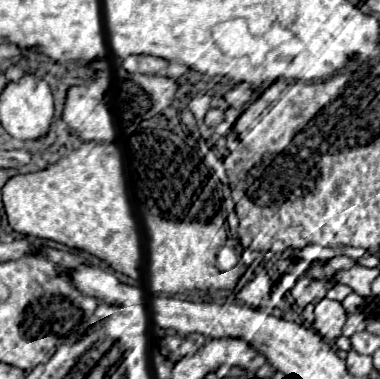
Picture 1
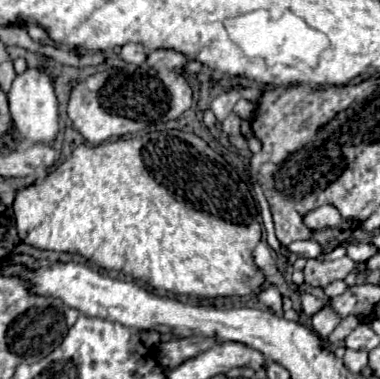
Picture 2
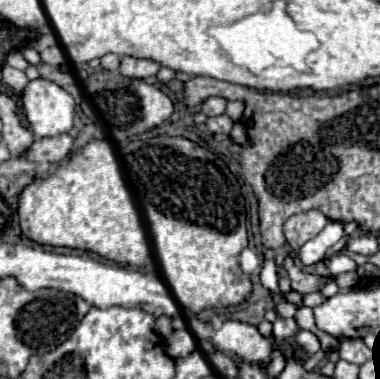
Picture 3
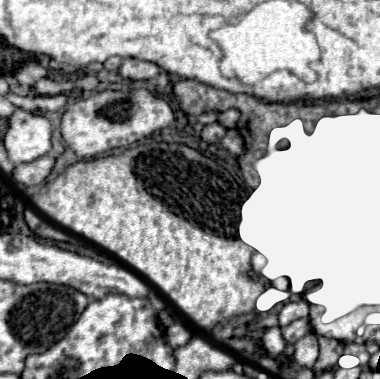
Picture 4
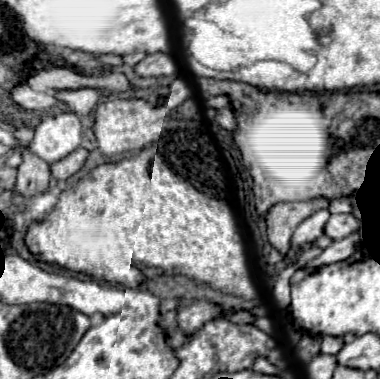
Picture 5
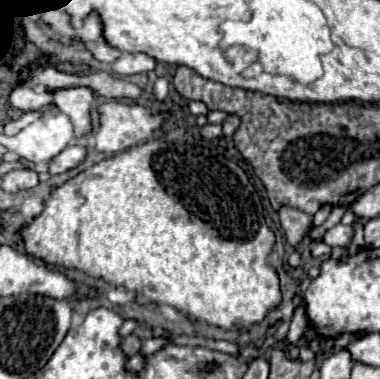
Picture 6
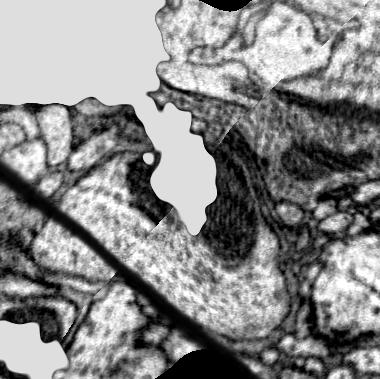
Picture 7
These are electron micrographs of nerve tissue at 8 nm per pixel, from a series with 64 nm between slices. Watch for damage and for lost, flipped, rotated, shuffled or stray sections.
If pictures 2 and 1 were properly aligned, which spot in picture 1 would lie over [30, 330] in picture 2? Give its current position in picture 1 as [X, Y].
[41, 321]

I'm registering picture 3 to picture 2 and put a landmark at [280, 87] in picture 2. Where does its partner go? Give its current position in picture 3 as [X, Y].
[272, 88]

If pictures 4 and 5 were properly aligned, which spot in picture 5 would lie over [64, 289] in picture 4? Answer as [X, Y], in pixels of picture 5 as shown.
[65, 309]

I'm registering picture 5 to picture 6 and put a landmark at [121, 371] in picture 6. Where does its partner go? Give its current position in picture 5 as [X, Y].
[150, 350]

